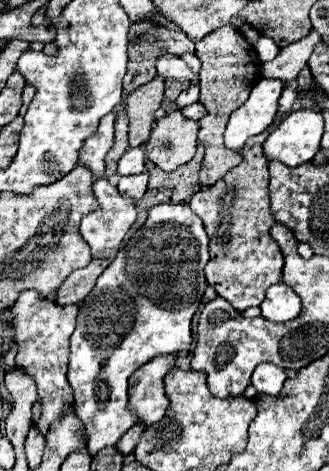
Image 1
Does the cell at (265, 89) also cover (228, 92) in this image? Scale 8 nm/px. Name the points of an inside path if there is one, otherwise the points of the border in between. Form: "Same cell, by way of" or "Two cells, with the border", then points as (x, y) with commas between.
Two cells, with the border (241, 151), (226, 148), (223, 135), (232, 112), (246, 102), (256, 82), (263, 77)

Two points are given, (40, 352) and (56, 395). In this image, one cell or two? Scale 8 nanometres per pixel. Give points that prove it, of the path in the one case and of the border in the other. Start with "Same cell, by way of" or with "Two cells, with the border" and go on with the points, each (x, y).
Same cell, by way of (41, 379)

